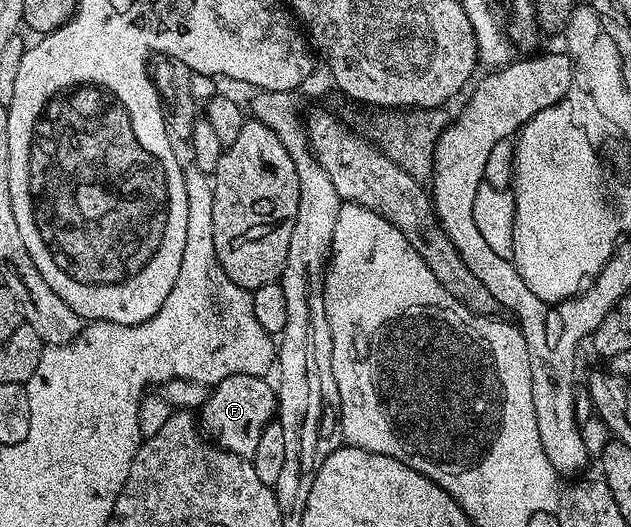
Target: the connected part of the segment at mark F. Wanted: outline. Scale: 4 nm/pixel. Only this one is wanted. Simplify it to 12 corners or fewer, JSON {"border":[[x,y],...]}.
{"border":[[230,374],[199,407],[213,441],[250,458],[278,412],[263,376]]}

